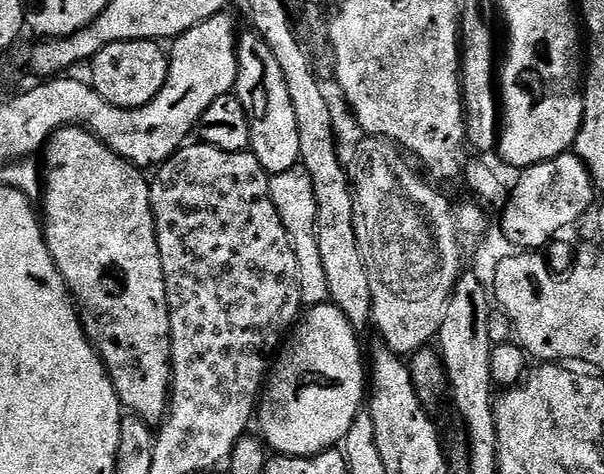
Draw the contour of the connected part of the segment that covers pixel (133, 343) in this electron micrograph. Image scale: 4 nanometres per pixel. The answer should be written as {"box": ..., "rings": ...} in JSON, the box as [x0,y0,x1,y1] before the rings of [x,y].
{"box":[43,127,173,425],"rings":[[[84,127],[59,128],[45,144],[44,155],[43,230],[51,257],[65,278],[65,286],[79,308],[85,333],[105,362],[105,370],[122,404],[150,425],[160,424],[169,410],[173,390],[173,339],[169,335],[171,312],[157,244],[157,223],[149,200],[150,180],[141,176],[144,175],[142,168],[117,155]]]}

